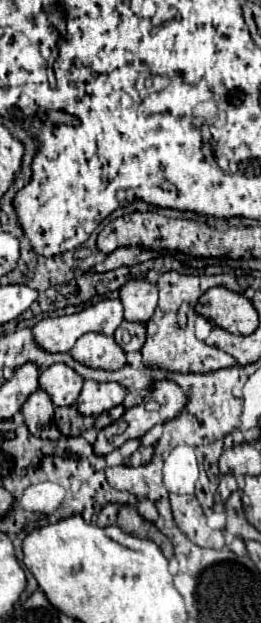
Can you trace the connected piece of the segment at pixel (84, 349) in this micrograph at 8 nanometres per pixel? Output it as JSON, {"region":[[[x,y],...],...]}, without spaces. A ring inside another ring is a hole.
{"region":[[[88,332],[84,334],[72,348],[70,356],[90,368],[100,368],[100,370],[118,370],[126,364],[126,354],[118,350],[118,344],[114,342],[112,336]]]}

